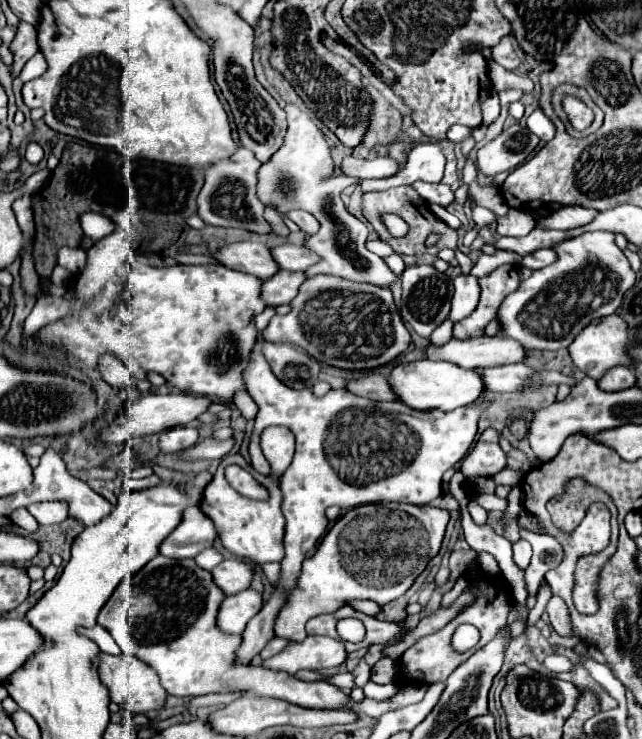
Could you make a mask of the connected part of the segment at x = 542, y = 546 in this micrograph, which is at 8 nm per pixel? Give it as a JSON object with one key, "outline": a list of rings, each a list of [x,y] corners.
{"outline":[[[519,525],[519,535],[521,539],[529,541],[533,549],[531,565],[525,569],[525,587],[531,597],[537,597],[537,589],[543,575],[562,561],[563,548],[553,537],[537,535],[537,533],[531,533],[529,529],[525,531],[521,525]]]}

